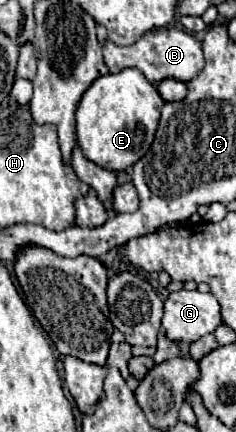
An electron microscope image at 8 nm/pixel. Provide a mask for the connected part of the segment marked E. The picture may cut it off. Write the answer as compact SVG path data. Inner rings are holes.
M122 69L120 73L98 77L82 95L76 111L76 137L84 155L108 171L132 167L154 141L164 99L158 89L138 71Z

